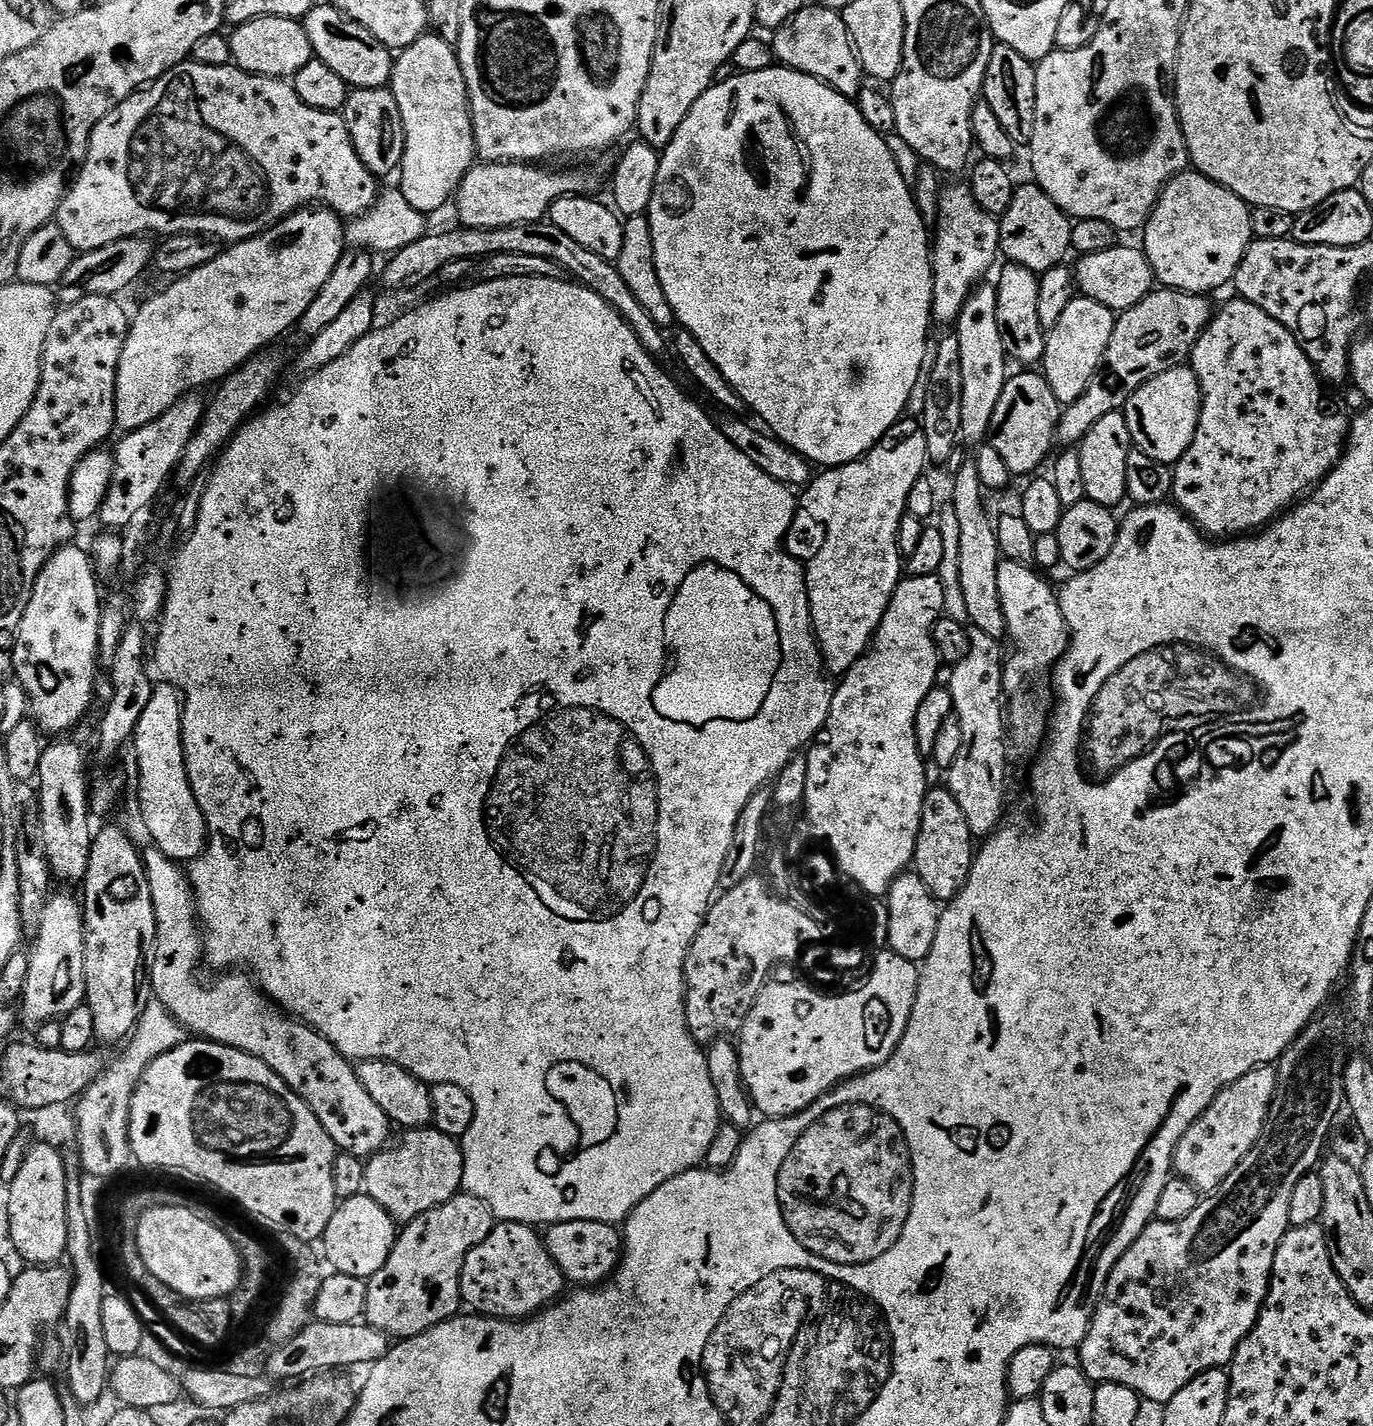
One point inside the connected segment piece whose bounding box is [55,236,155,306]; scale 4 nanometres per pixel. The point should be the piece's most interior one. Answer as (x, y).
(110, 269)

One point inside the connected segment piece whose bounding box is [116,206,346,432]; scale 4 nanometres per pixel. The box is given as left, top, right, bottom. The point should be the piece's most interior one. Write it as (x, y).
(207, 323)

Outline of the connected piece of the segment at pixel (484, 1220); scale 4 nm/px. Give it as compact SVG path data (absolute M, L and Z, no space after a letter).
M457 1194L454 1198L450 1198L450 1202L434 1206L434 1210L426 1210L426 1214L403 1225L399 1229L390 1258L386 1258L386 1266L382 1266L382 1270L378 1270L378 1274L374 1274L368 1280L363 1319L369 1326L377 1328L389 1338L417 1336L442 1322L451 1320L462 1308L460 1279L466 1254L474 1250L478 1242L485 1240L497 1223L490 1206L486 1206L484 1200L467 1194Z

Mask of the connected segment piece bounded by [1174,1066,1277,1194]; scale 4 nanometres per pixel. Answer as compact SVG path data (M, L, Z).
M1272 1066L1255 1068L1220 1091L1202 1118L1195 1120L1178 1142L1174 1172L1179 1179L1190 1182L1201 1194L1211 1194L1234 1174L1238 1162L1254 1150L1268 1125L1270 1106L1276 1097L1276 1074L1277 1069Z

